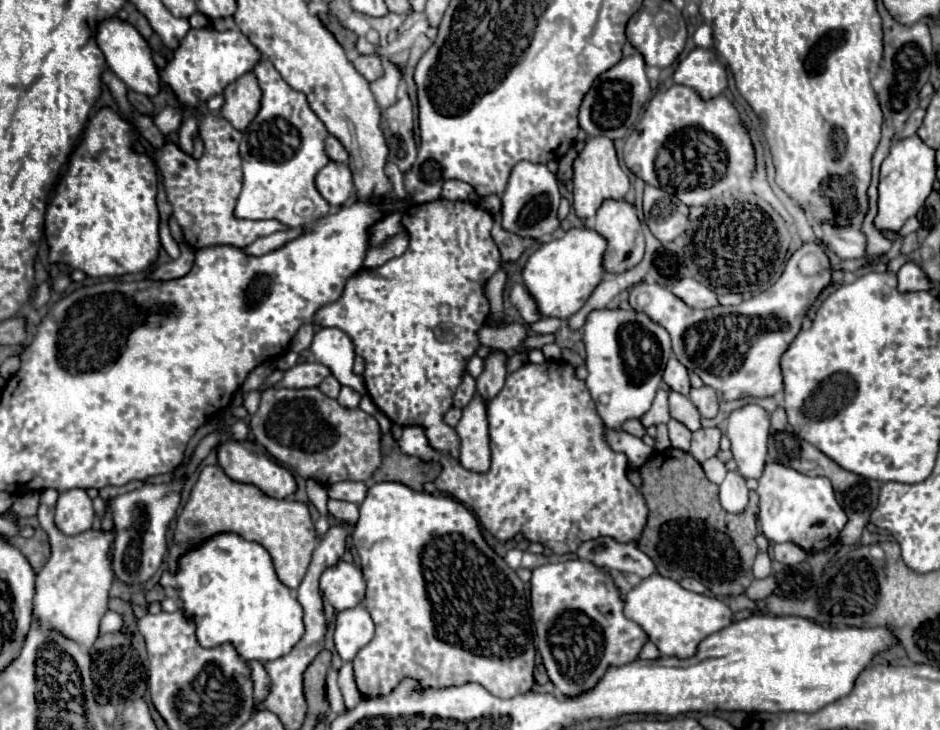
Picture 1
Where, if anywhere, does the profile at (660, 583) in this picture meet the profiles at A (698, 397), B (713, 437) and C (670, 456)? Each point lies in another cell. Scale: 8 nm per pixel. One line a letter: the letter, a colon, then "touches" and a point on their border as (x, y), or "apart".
A: apart
B: apart
C: touches (667, 577)

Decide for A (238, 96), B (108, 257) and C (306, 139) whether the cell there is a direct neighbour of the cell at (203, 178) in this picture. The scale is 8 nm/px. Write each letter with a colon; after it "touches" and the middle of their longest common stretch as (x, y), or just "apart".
A: touches (230, 123)
B: touches (153, 163)
C: touches (256, 219)

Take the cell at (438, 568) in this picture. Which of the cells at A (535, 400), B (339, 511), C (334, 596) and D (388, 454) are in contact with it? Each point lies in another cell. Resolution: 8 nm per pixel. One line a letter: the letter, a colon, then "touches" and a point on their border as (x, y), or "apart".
A: touches (464, 506)
B: touches (358, 514)
C: touches (364, 582)
D: touches (399, 483)

